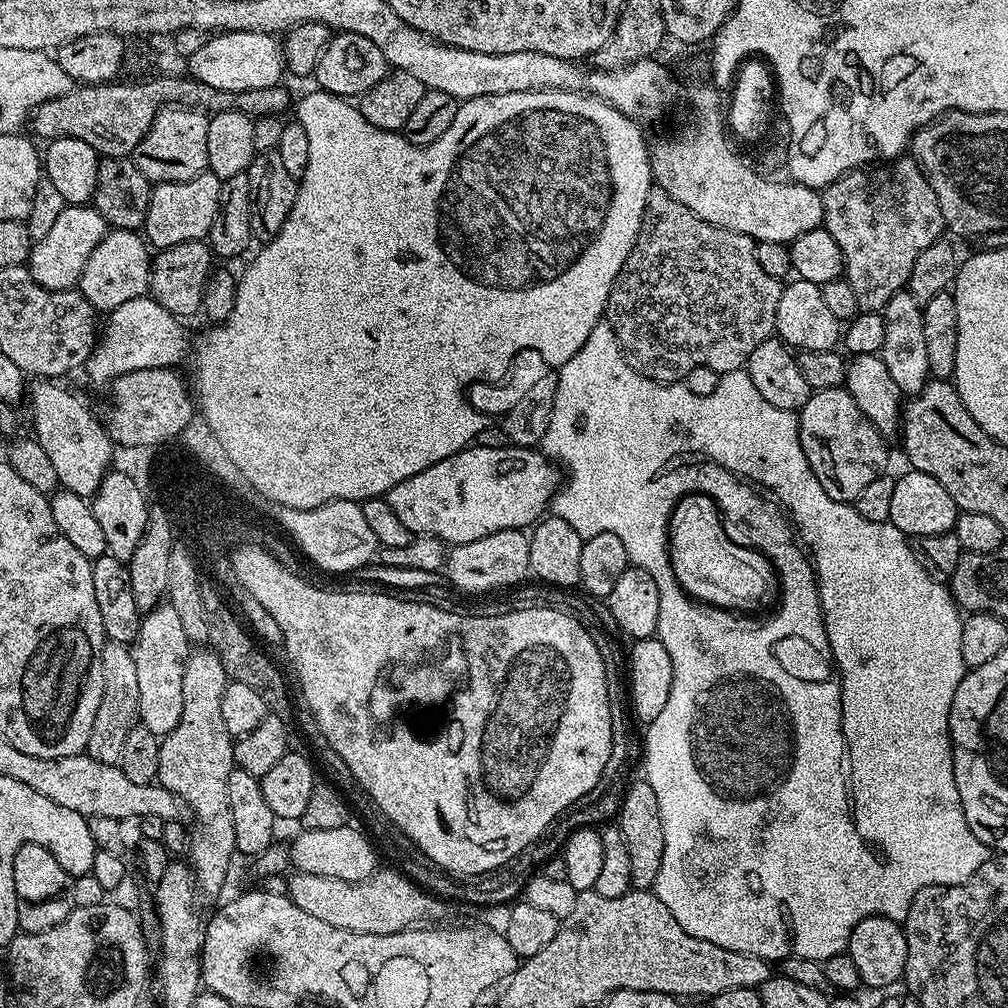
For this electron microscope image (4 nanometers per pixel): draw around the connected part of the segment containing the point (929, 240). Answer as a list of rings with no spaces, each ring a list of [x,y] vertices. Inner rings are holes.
[[[912,158],[856,168],[828,185],[822,195],[822,227],[842,250],[843,279],[850,282],[861,310],[880,312],[896,292],[907,289],[918,254],[945,235],[942,206],[938,206],[930,182]]]

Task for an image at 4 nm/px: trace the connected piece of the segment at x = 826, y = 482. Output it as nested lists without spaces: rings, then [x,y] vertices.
[[[847,387],[815,389],[809,400],[799,408],[798,419],[802,450],[818,482],[822,482],[822,490],[826,490],[830,498],[843,504],[852,504],[858,498],[858,494],[862,494],[867,484],[874,482],[874,478],[885,475],[887,468],[884,467],[888,464],[888,448],[884,445],[887,444],[885,437],[880,436],[878,430],[874,430],[870,418],[866,418],[866,414],[858,410],[858,402],[854,402]]]

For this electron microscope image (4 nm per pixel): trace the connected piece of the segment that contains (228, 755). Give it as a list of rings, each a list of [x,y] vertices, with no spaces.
[[[212,650],[193,651],[182,680],[182,718],[178,726],[160,741],[158,783],[179,796],[196,819],[196,832],[190,836],[191,867],[201,893],[216,896],[228,880],[228,867],[237,855],[234,842],[234,817],[230,814],[229,783],[234,767],[234,738],[222,722],[222,694],[230,679]]]

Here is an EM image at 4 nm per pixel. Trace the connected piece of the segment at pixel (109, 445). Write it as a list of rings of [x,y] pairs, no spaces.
[[[38,378],[29,385],[33,435],[37,444],[49,455],[61,487],[88,500],[95,496],[105,474],[111,469],[114,441],[103,421],[99,421],[76,395],[58,384],[61,383]]]

